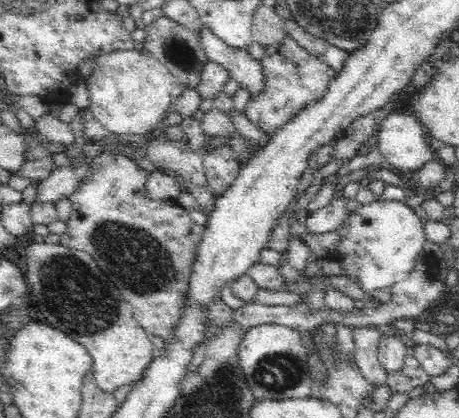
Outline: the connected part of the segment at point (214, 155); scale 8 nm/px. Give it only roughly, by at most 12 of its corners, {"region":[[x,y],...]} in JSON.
{"region":[[225,146],[201,155],[213,196],[229,190],[240,166]]}

